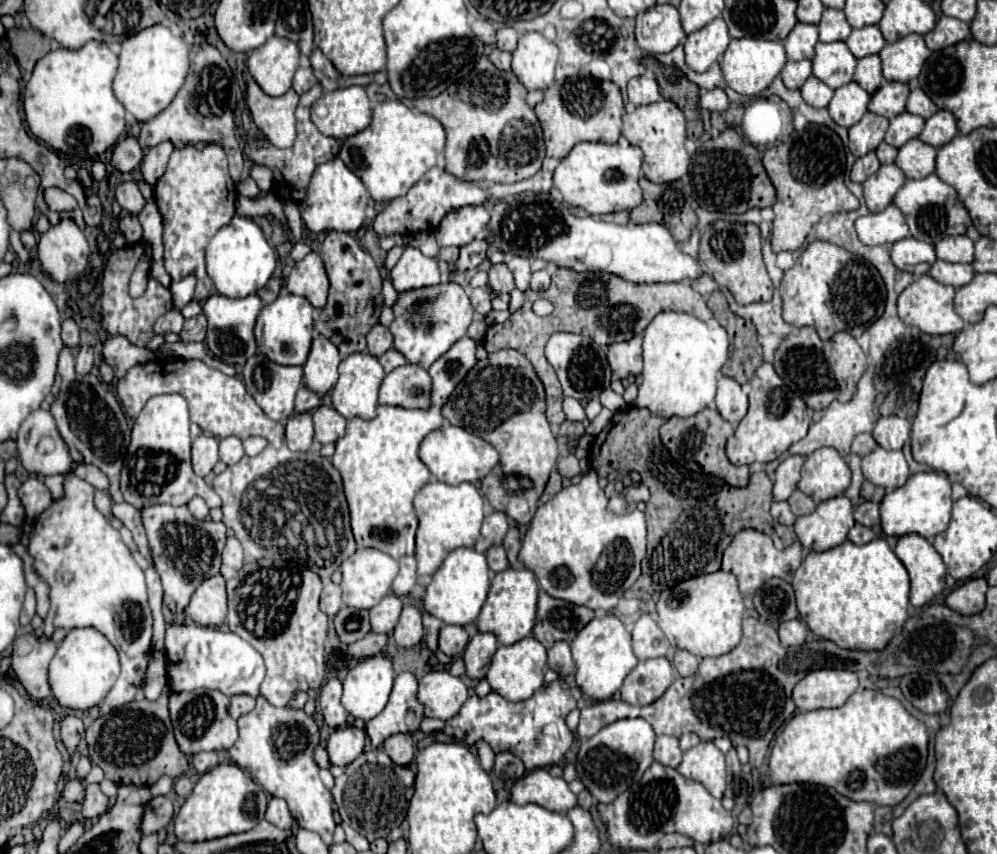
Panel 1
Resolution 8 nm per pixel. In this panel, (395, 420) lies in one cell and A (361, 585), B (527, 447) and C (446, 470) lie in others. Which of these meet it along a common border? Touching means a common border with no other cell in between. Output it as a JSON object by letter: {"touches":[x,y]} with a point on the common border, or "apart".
{"A":{"touches":[380,550]},"B":{"touches":[452,392]},"C":{"touches":[419,448]}}

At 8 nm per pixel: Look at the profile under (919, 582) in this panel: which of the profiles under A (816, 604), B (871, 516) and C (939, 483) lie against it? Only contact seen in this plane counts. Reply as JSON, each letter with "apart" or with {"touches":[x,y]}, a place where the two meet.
{"A":{"touches":[907,573]},"B":"apart","C":{"touches":[915,533]}}

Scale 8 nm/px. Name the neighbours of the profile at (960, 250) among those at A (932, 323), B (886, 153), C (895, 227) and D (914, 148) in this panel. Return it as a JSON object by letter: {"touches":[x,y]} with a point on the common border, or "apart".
{"A":"apart","B":"apart","C":"apart","D":"apart"}

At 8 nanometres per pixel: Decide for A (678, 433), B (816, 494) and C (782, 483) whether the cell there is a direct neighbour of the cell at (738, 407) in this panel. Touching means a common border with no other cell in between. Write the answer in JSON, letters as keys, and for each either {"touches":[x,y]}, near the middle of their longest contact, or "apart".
{"A":{"touches":[721,414]},"B":"apart","C":"apart"}

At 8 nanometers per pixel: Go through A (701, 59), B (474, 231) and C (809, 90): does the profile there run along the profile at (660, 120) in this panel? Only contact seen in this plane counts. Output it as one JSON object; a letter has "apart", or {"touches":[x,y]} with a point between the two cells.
{"A":"apart","B":"apart","C":"apart"}

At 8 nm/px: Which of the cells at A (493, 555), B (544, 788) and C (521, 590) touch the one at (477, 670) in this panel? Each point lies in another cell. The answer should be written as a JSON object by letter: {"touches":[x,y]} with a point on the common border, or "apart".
{"A":"apart","B":"apart","C":{"touches":[491,633]}}

